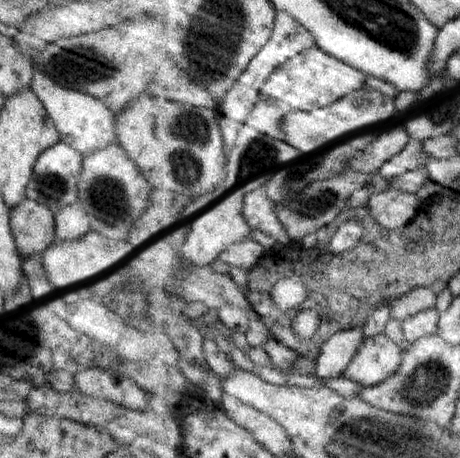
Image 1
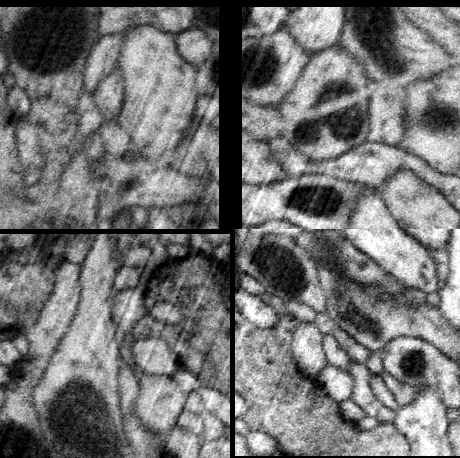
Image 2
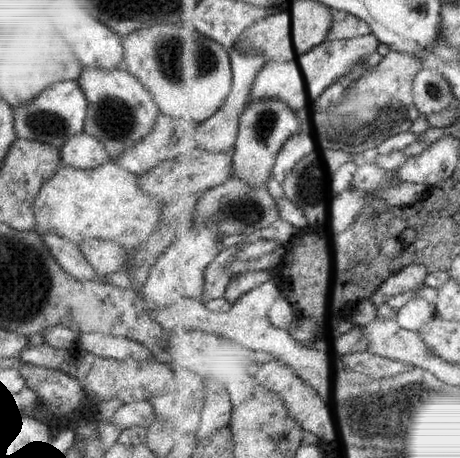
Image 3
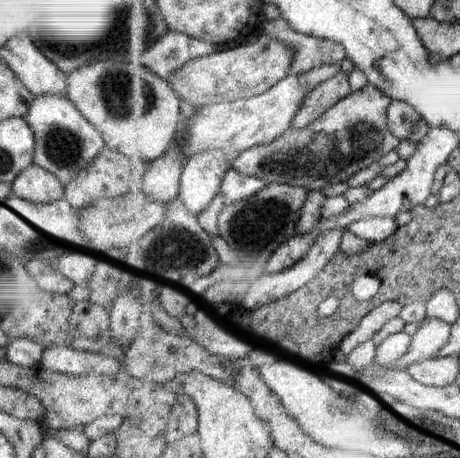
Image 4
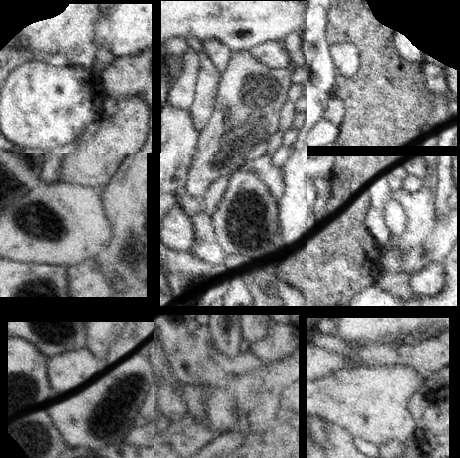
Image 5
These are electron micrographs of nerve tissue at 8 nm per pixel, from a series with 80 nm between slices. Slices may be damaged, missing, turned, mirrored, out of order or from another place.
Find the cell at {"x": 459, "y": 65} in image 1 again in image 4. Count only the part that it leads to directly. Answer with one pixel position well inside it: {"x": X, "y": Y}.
{"x": 419, "y": 0}

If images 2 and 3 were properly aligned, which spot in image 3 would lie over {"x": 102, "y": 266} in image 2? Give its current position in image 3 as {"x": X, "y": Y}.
{"x": 258, "y": 332}

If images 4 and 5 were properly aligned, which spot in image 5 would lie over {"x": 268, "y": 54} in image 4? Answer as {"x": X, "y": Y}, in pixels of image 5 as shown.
{"x": 127, "y": 98}

